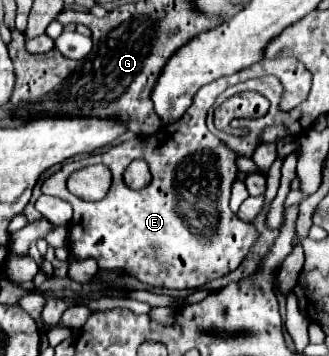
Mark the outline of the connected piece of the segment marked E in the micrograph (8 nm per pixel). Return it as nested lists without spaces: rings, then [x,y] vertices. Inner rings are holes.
[[[293,56],[263,60],[227,78],[219,78],[211,84],[201,86],[193,96],[193,104],[187,108],[187,112],[177,122],[163,126],[157,134],[151,134],[147,138],[135,136],[111,146],[107,152],[89,156],[85,160],[67,162],[57,172],[47,176],[41,184],[43,194],[59,196],[73,206],[73,218],[69,222],[67,262],[93,258],[97,260],[101,270],[121,270],[123,274],[147,286],[173,290],[199,288],[209,280],[233,272],[243,262],[251,246],[257,242],[259,232],[253,224],[239,220],[239,216],[229,210],[231,186],[239,174],[239,156],[233,148],[229,148],[215,134],[209,132],[205,118],[215,98],[227,86],[266,75],[277,76],[283,84],[287,84],[280,104],[282,110],[289,111],[306,100],[311,88],[311,74],[303,66],[303,62],[295,60]],[[203,152],[207,152],[209,156],[201,162],[199,154]],[[137,158],[143,158],[149,164],[153,176],[143,190],[131,190],[123,182],[125,168]],[[89,164],[107,164],[113,176],[109,194],[95,204],[71,196],[71,192],[67,190],[67,178],[75,170],[81,170]]]

